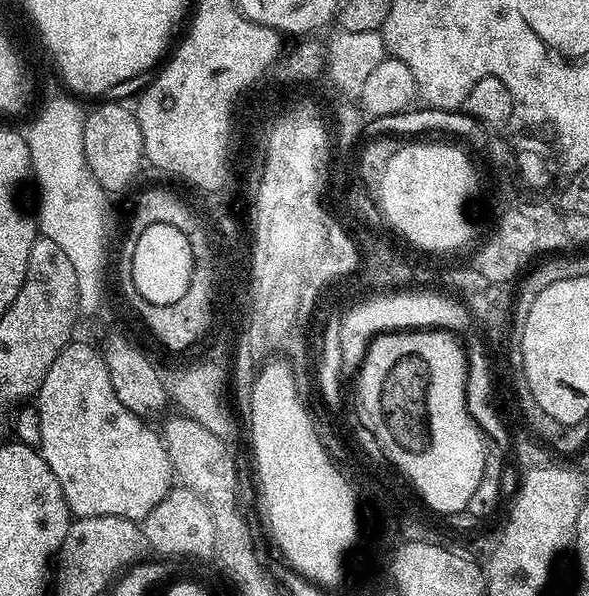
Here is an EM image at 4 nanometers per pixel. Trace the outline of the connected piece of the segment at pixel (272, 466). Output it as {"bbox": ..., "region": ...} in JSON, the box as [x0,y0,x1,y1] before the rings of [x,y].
{"bbox":[249,364,351,580],"region":[[[283,364],[261,368],[254,377],[249,412],[251,444],[255,447],[253,471],[270,539],[275,539],[282,559],[306,580],[331,580],[339,573],[341,549],[347,548],[347,540],[351,539],[351,492],[323,456]]]}

